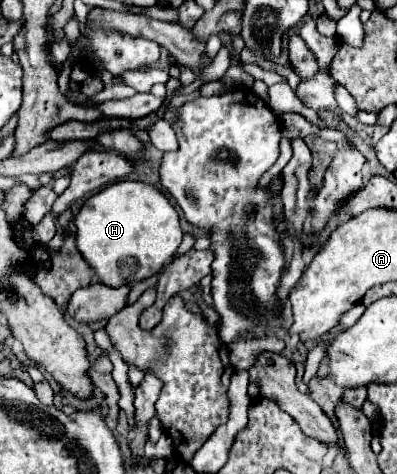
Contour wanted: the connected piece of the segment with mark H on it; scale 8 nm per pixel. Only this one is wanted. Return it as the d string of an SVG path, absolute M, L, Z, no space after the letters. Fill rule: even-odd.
M118 181L86 199L76 223L76 247L106 287L130 287L162 271L182 241L176 209L152 185Z

